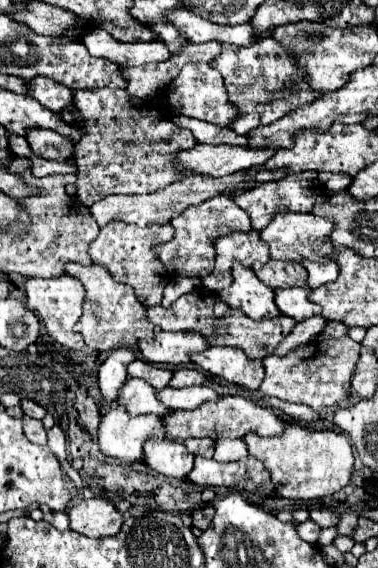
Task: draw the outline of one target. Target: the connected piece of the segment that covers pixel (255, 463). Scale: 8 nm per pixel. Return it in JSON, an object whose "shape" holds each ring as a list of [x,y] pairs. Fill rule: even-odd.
{"shape":[[[198,456],[194,460],[192,472],[188,474],[188,480],[192,480],[198,486],[242,488],[258,496],[276,494],[274,482],[270,480],[270,472],[254,456],[246,456],[238,462],[228,462],[228,464]]]}

